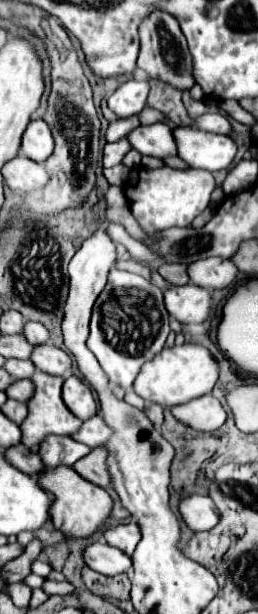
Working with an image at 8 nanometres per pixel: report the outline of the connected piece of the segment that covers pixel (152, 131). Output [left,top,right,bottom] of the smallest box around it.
[127,123,177,159]

